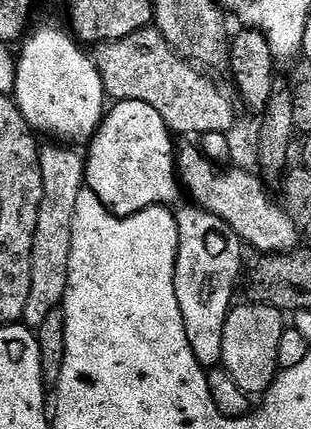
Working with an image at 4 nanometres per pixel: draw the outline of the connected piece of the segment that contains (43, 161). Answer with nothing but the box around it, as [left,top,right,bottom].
[22,144,85,328]

